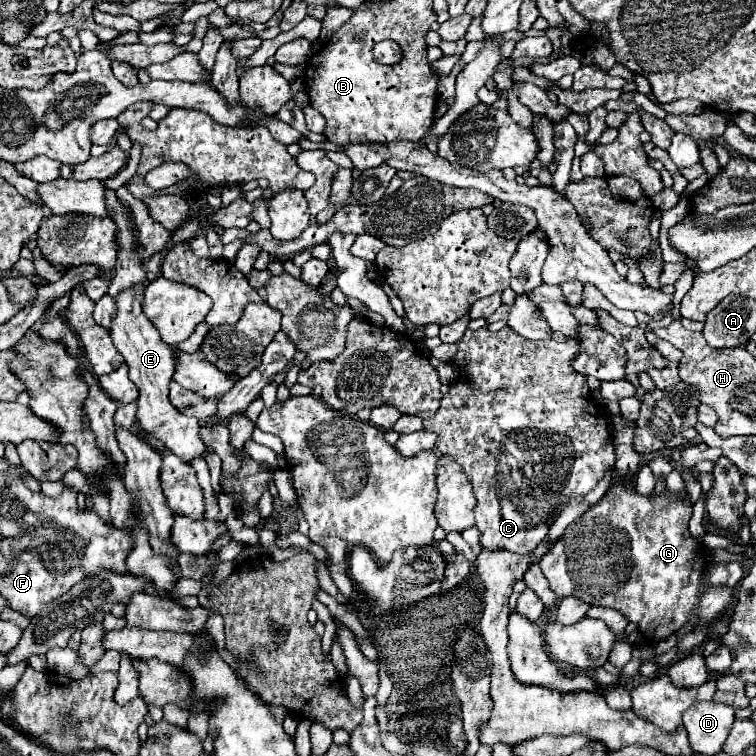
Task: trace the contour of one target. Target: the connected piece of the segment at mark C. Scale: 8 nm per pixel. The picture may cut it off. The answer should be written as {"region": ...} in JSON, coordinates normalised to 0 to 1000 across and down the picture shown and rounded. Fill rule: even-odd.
{"region":[[[639,431],[634,437],[618,437],[615,444],[610,447],[610,452],[604,452],[604,460],[607,463],[599,471],[599,479],[607,484],[607,500],[597,508],[594,519],[583,526],[583,537],[581,537],[578,548],[560,558],[560,566],[578,574],[575,593],[583,601],[597,603],[618,624],[618,630],[626,638],[626,651],[628,651],[628,659],[631,659],[628,696],[636,704],[636,709],[634,709],[636,725],[639,728],[673,728],[673,730],[684,730],[684,733],[700,733],[724,709],[726,696],[734,690],[737,680],[750,669],[750,664],[758,656],[776,653],[782,646],[787,646],[787,640],[800,627],[800,622],[811,619],[813,593],[811,593],[811,582],[808,582],[808,574],[806,574],[806,545],[803,545],[800,537],[787,532],[787,526],[782,524],[782,519],[774,508],[774,497],[769,497],[766,492],[761,492],[755,487],[755,474],[766,463],[766,452],[758,450],[758,447],[745,447],[745,442],[731,439],[729,447],[705,452],[705,450],[689,447],[687,442],[681,442],[671,431],[660,439],[649,439],[649,437],[644,437],[644,431]]]}

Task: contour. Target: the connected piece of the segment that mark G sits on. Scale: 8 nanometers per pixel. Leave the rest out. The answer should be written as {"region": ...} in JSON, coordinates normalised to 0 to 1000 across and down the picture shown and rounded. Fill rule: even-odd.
{"region":[[[811,640],[800,659],[782,669],[766,688],[761,688],[739,712],[734,725],[713,743],[729,780],[739,791],[761,788],[782,802],[806,802],[824,810],[832,823],[843,825],[858,849],[872,849],[896,839],[909,823],[911,810],[922,807],[925,825],[940,823],[954,815],[970,791],[964,775],[930,775],[933,741],[927,720],[911,706],[909,690],[914,685],[914,664],[893,664],[882,651],[874,656],[848,656],[832,640]]]}

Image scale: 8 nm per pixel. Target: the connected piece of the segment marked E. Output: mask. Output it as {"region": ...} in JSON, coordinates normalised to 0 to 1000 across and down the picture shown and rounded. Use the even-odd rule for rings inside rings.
{"region":[[[179,376],[168,384],[163,384],[152,394],[152,413],[147,418],[147,431],[144,442],[149,447],[152,460],[157,468],[165,474],[171,484],[171,500],[184,516],[184,542],[181,542],[181,556],[187,566],[200,574],[202,579],[213,582],[226,601],[237,603],[242,611],[255,614],[258,606],[266,606],[271,598],[271,587],[263,579],[263,566],[261,566],[261,553],[239,548],[226,532],[224,532],[224,505],[231,489],[231,474],[229,463],[210,447],[210,439],[205,431],[192,421],[189,415],[189,376]]]}

